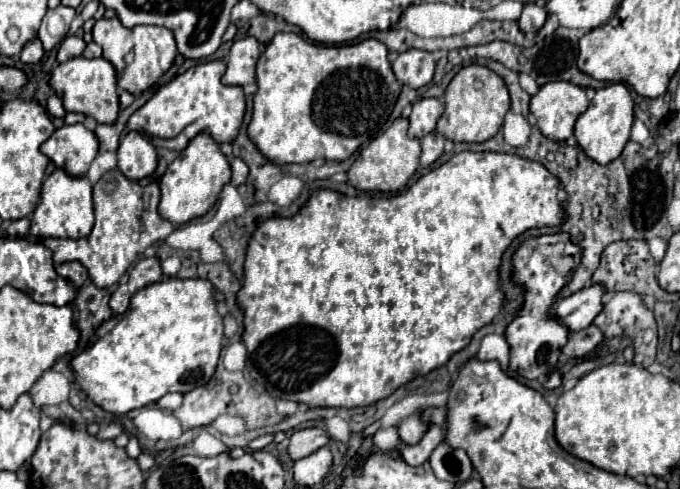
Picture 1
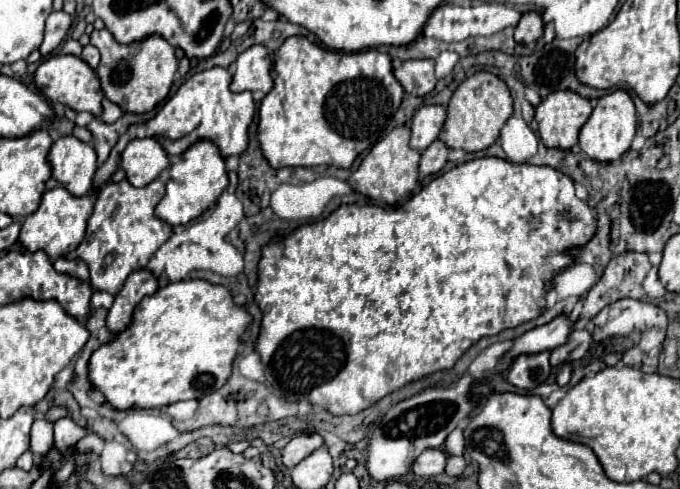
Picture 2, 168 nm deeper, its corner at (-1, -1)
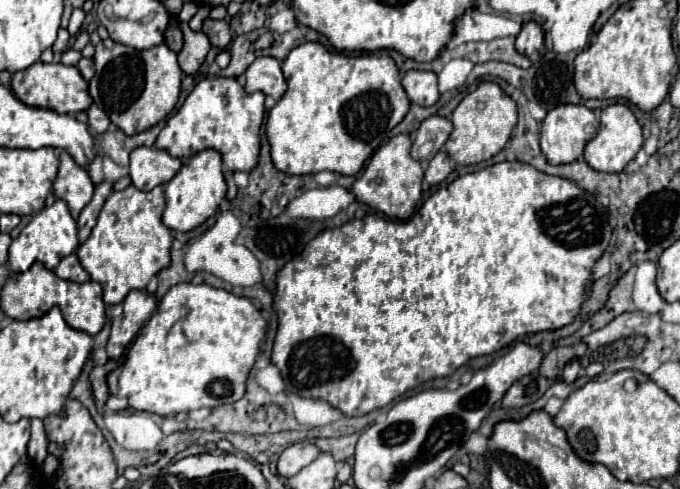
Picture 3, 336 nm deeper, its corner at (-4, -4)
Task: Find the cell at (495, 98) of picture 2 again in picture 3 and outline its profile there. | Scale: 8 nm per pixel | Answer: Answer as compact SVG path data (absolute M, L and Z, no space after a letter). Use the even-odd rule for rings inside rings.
M480 82L478 88L464 96L452 112L454 130L446 140L446 152L458 164L478 164L492 158L506 146L512 128L516 126L516 114L518 106L514 104L514 100L510 100L510 96L506 96L506 92L502 92L496 82Z

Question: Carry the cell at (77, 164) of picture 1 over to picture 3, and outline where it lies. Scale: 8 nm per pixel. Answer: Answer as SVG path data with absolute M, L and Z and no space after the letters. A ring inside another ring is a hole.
M62 152L58 178L54 182L56 198L68 202L72 216L78 218L82 208L92 200L92 192L94 192L94 182L90 180L88 170L82 168L68 152Z

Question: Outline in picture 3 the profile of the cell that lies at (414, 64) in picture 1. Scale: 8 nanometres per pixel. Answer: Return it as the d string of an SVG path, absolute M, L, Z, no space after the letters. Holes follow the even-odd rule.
M408 70L402 78L408 98L420 106L432 106L438 100L436 74L430 70Z

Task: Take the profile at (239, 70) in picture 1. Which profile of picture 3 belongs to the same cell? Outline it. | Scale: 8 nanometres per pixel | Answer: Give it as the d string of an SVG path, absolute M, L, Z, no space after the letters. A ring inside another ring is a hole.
M272 56L256 58L246 70L246 94L262 92L278 100L286 92L286 82L280 70L280 62Z

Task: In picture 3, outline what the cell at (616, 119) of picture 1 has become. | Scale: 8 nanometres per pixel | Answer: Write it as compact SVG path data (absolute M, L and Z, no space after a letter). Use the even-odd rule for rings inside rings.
M626 104L606 106L600 114L600 130L598 134L586 142L584 158L586 162L600 172L622 172L626 164L636 156L642 146L642 126L638 124L634 112Z

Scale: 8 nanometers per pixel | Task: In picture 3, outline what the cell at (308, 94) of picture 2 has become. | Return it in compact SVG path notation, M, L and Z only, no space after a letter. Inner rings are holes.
M304 42L294 48L282 62L288 84L286 94L268 112L266 136L270 142L272 162L286 174L316 174L322 170L354 176L364 162L382 144L386 134L406 116L410 100L400 84L398 68L388 54L338 54L328 52L318 42Z

